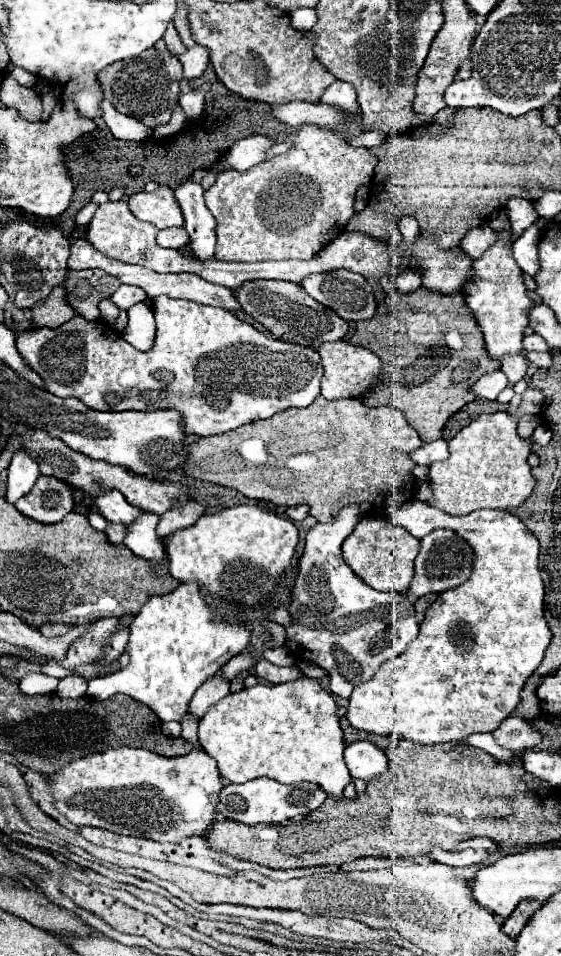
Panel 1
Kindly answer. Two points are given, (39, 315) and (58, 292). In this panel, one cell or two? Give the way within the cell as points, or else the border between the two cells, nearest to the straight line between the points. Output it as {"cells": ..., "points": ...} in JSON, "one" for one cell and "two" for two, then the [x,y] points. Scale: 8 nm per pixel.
{"cells":"one","points":[[51,305]]}

